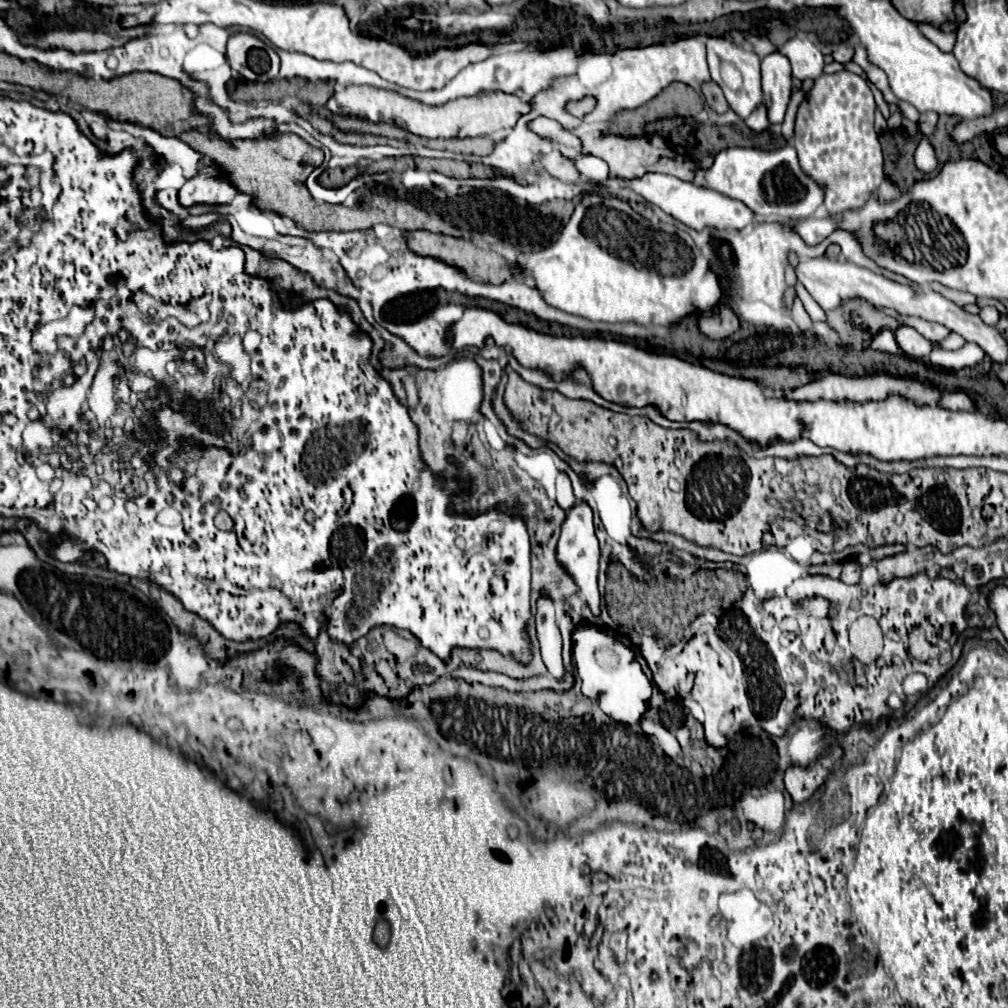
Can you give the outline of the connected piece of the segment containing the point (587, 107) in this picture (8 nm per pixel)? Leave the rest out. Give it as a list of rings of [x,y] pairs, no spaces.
[[[584,97],[582,101],[578,101],[578,103],[568,103],[568,111],[572,113],[572,115],[576,115],[576,117],[584,117],[588,111],[592,111],[592,105],[594,105],[596,101],[592,101],[592,97]]]

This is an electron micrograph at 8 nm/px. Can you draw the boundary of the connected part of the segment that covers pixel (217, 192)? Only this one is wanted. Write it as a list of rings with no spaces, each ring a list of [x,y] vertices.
[[[206,165],[196,177],[188,179],[178,191],[178,203],[182,207],[192,205],[228,205],[236,197],[236,189],[228,185],[228,177],[216,169],[216,165]]]

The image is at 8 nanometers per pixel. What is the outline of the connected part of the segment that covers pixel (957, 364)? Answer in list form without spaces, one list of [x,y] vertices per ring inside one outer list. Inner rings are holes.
[[[966,343],[962,349],[956,349],[956,351],[944,351],[944,349],[934,349],[930,351],[928,355],[928,361],[936,367],[942,367],[942,369],[952,369],[952,371],[958,371],[958,369],[966,369],[966,367],[974,367],[978,363],[982,363],[984,359],[984,349],[976,343]]]

